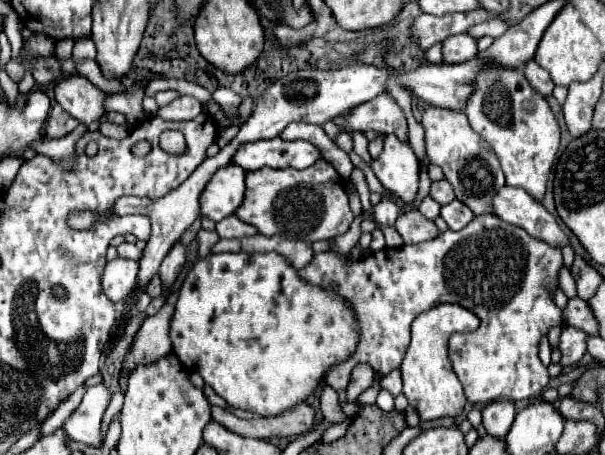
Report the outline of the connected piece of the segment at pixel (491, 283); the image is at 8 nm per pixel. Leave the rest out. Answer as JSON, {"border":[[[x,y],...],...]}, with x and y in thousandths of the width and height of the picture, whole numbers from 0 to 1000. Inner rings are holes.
{"border":[[[792,473],[762,508],[742,503],[702,534],[663,538],[660,547],[630,547],[603,560],[580,582],[574,582],[570,569],[560,569],[544,552],[524,556],[517,560],[511,582],[494,591],[491,600],[501,618],[514,626],[557,640],[560,653],[567,653],[580,670],[580,679],[587,679],[587,705],[593,705],[593,758],[587,776],[574,793],[550,802],[537,820],[537,842],[544,842],[550,855],[574,855],[580,811],[590,798],[613,798],[613,807],[620,815],[630,815],[633,824],[656,811],[676,758],[676,723],[683,701],[726,666],[759,666],[795,701],[795,719],[782,732],[752,736],[745,745],[742,785],[749,798],[749,815],[755,820],[769,855],[772,881],[808,886],[815,877],[855,881],[888,873],[904,851],[907,820],[904,807],[891,793],[888,776],[891,745],[904,736],[907,719],[927,714],[927,679],[911,657],[911,635],[921,631],[917,618],[927,582],[927,547],[917,547],[901,530],[878,521],[868,503],[858,503],[855,495],[838,495],[818,473]]]}

